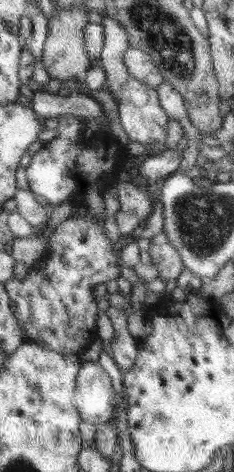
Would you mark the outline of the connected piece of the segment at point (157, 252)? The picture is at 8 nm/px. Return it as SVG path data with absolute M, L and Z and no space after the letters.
M163 230L150 239L148 252L159 272L158 277L165 282L177 279L184 269L179 253L171 246Z

